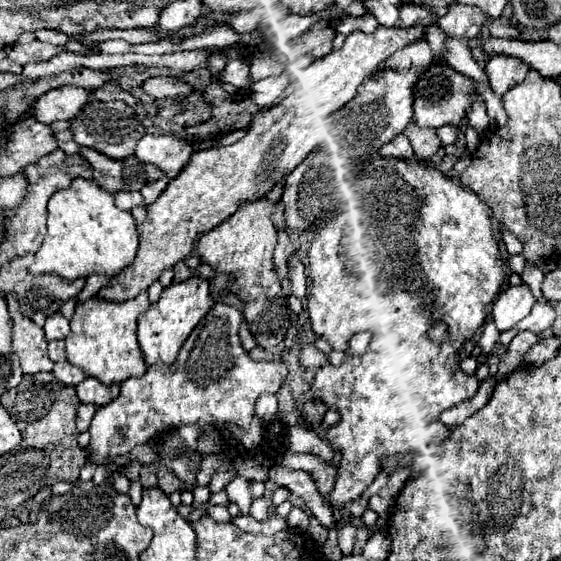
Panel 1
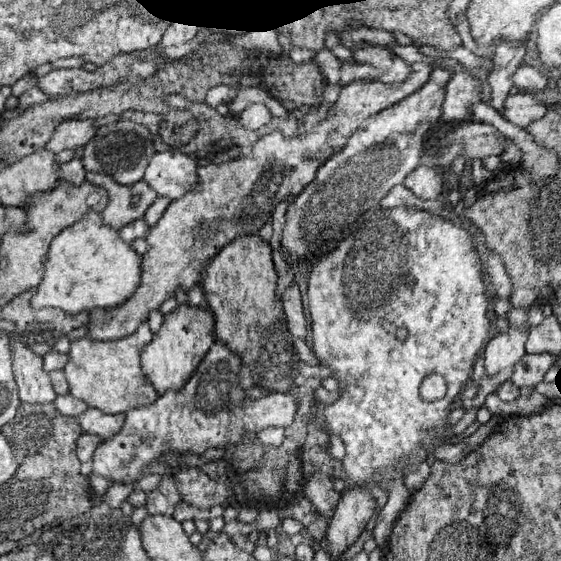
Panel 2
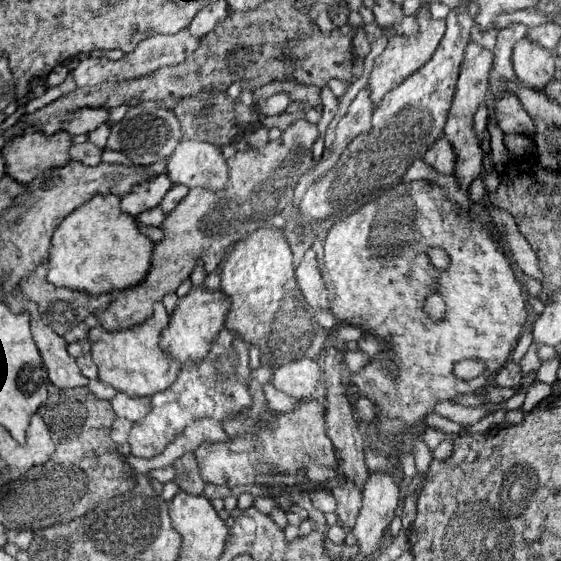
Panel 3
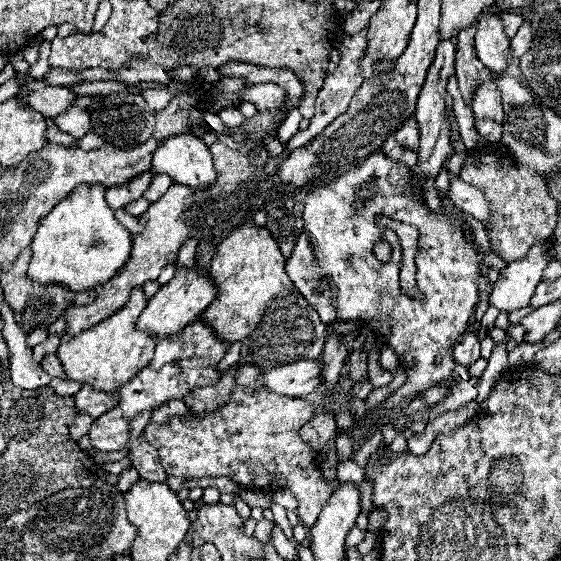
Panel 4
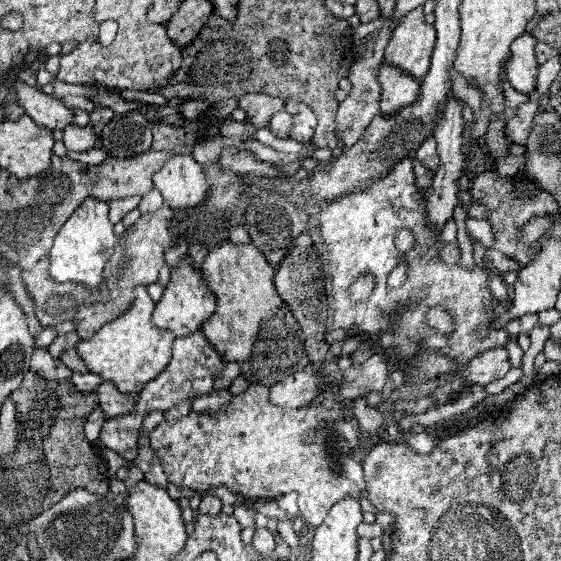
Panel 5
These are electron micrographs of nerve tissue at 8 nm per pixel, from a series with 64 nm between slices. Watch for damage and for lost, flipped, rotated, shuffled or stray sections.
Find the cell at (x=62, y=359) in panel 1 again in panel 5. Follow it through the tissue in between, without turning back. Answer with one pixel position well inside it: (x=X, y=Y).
(x=71, y=358)

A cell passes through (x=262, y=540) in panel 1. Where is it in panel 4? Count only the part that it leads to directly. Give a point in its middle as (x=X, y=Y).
(x=219, y=523)

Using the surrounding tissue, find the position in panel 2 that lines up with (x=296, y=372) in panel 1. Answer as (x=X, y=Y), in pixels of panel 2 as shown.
(x=299, y=407)

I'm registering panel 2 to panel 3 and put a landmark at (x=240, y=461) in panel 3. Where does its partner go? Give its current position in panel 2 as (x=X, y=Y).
(x=217, y=484)

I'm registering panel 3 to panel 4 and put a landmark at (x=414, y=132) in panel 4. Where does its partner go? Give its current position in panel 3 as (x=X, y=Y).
(x=443, y=152)

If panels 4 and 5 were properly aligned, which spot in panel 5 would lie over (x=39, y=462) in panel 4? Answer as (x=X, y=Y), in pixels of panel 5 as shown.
(x=56, y=465)

